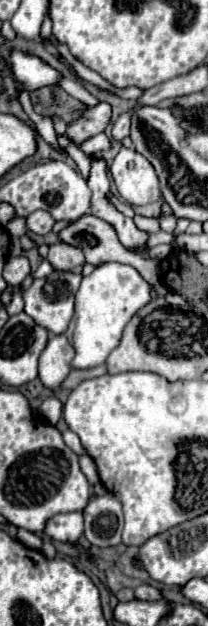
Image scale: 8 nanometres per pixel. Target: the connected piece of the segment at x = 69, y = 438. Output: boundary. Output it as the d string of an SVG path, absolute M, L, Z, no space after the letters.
M72 430L62 432L62 438L64 438L64 442L66 442L76 454L84 454L84 448L82 448L82 444L80 444L80 438L78 438Z

